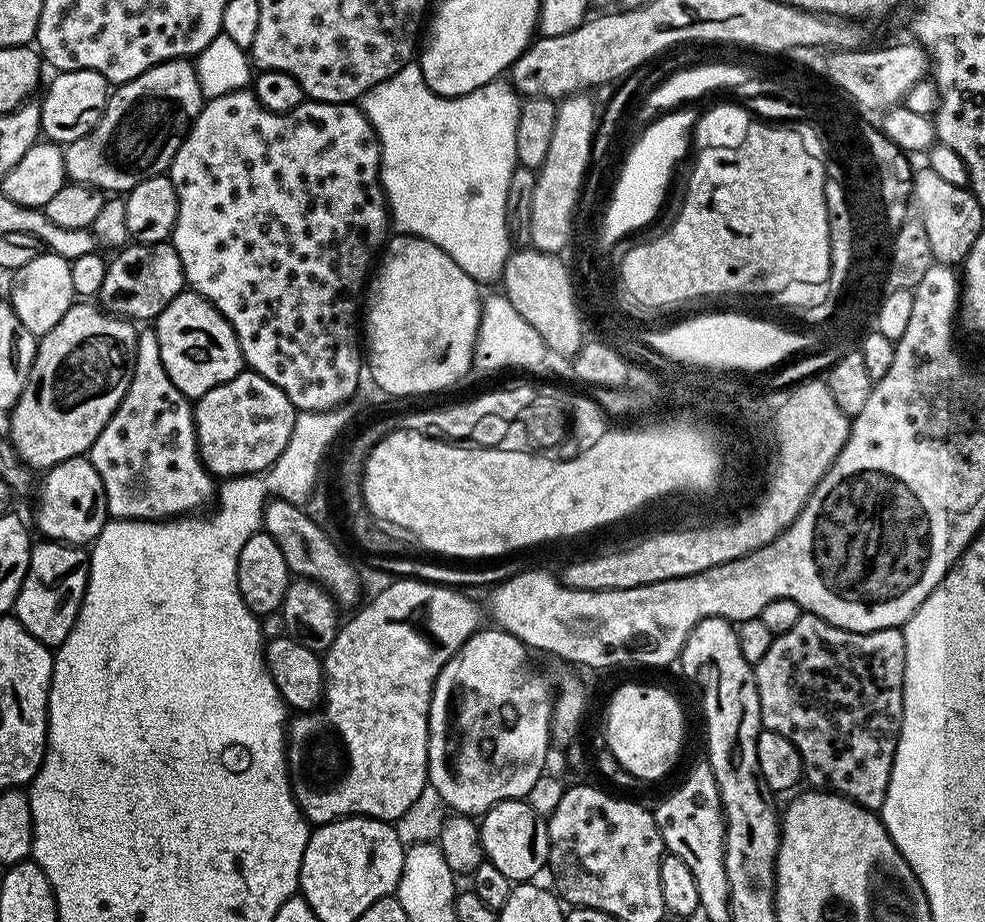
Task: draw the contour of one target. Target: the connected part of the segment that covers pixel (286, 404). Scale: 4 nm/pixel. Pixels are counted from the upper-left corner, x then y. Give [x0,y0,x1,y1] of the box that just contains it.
[192,370,298,478]

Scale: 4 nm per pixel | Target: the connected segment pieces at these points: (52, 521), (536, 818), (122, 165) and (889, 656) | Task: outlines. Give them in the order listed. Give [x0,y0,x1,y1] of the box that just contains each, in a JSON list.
[[36,456,108,546],[480,799,548,882],[64,58,206,194],[754,614,906,810]]

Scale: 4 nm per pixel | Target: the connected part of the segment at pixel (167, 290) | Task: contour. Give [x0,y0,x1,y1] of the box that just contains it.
[98,242,185,322]

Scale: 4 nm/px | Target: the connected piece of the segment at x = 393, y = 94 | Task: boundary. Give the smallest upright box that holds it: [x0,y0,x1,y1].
[362,62,521,285]

